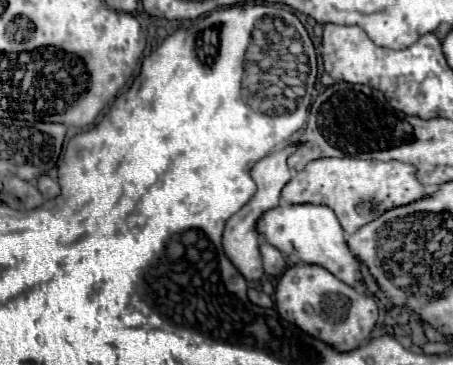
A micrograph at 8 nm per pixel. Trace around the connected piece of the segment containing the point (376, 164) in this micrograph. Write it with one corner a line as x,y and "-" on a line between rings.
356,156
344,158
320,158
310,162
300,170
282,192
282,200
288,204
324,204
330,206
344,232
354,234
364,224
378,218
382,212
410,204
426,196
426,190
416,178
416,168
404,162
380,162
380,160
360,160

